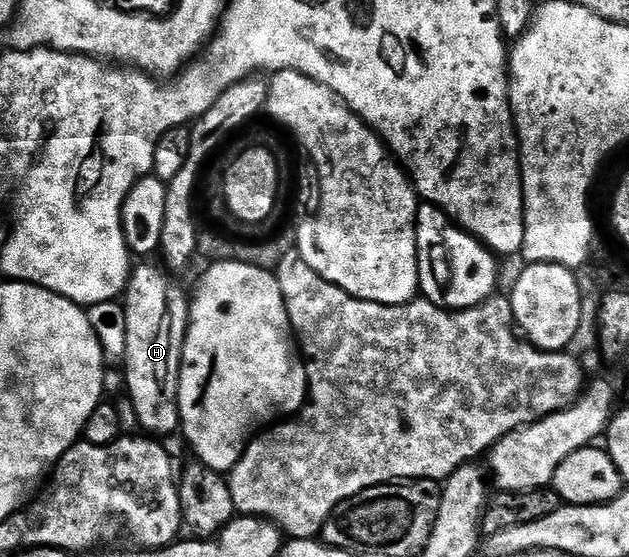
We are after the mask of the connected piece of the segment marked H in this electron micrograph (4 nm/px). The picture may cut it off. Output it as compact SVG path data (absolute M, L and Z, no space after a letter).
M135 265L124 293L124 390L135 406L139 427L150 436L170 434L173 430L175 433L180 426L178 373L182 371L182 346L186 343L186 327L190 324L190 306L188 298L170 283L170 279L171 275L161 265Z

